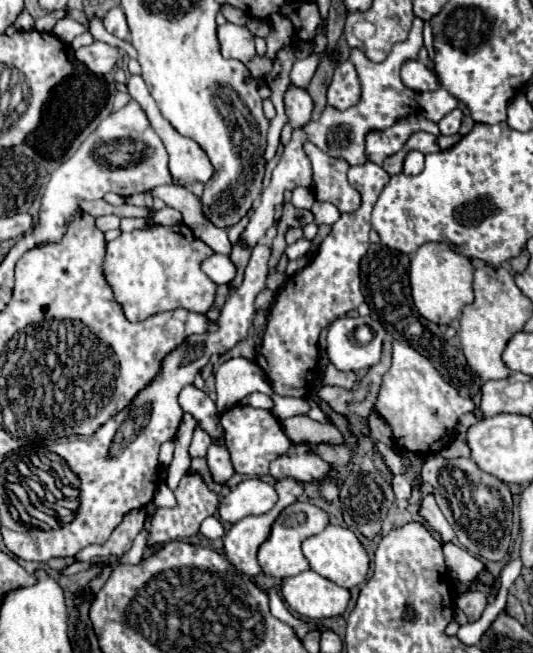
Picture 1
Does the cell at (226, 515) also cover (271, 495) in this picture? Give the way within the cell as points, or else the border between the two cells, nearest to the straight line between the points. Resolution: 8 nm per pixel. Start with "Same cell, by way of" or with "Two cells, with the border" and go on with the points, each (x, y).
Same cell, by way of (255, 496)

